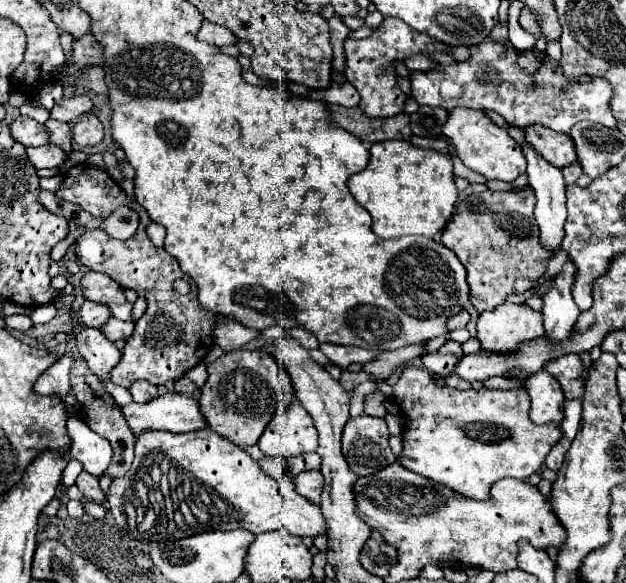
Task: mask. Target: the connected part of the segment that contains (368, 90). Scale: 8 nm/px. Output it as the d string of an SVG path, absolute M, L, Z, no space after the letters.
M384 17L382 25L374 31L372 37L368 39L352 39L348 37L344 41L344 53L346 53L346 81L356 87L360 93L360 109L368 117L392 117L404 111L406 95L400 91L396 83L396 71L394 71L394 61L404 61L408 59L408 51L416 53L430 53L430 51L446 51L444 43L438 43L436 39L428 37L426 33L416 33L412 39L412 29L404 25L404 21L396 17Z

